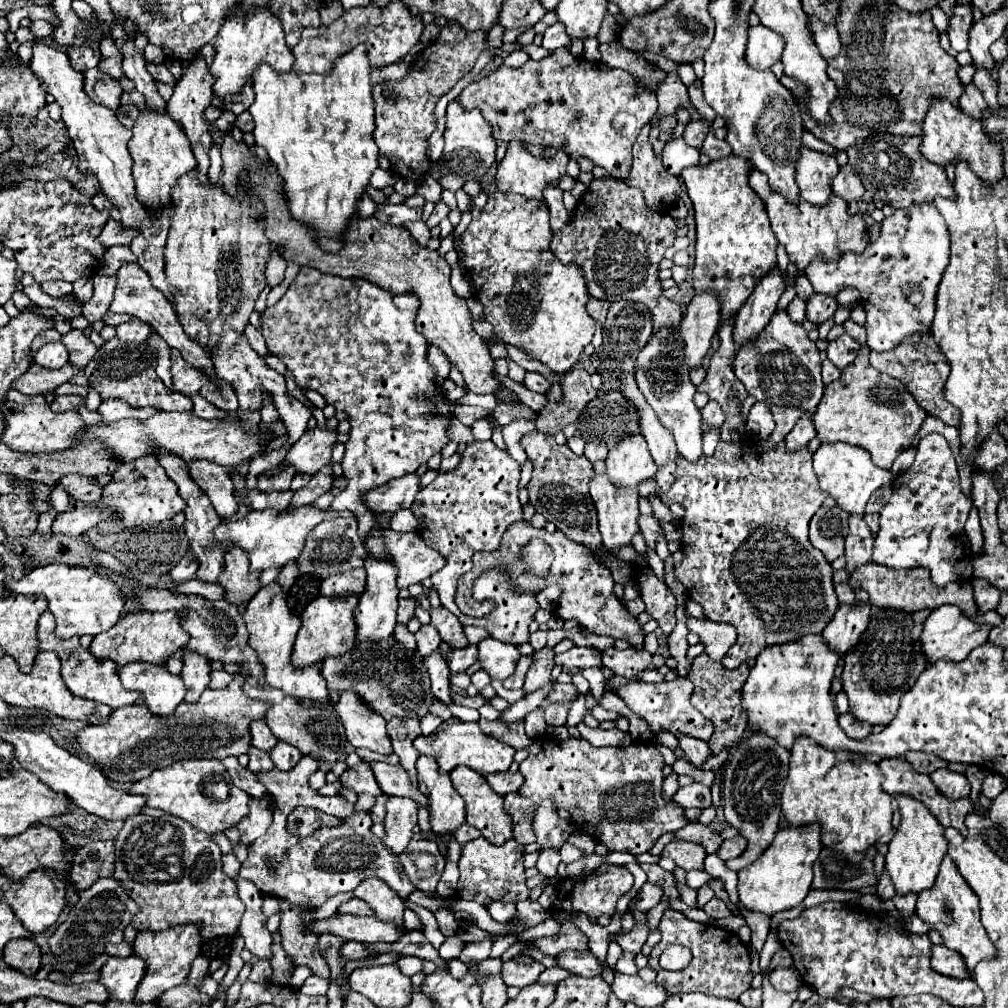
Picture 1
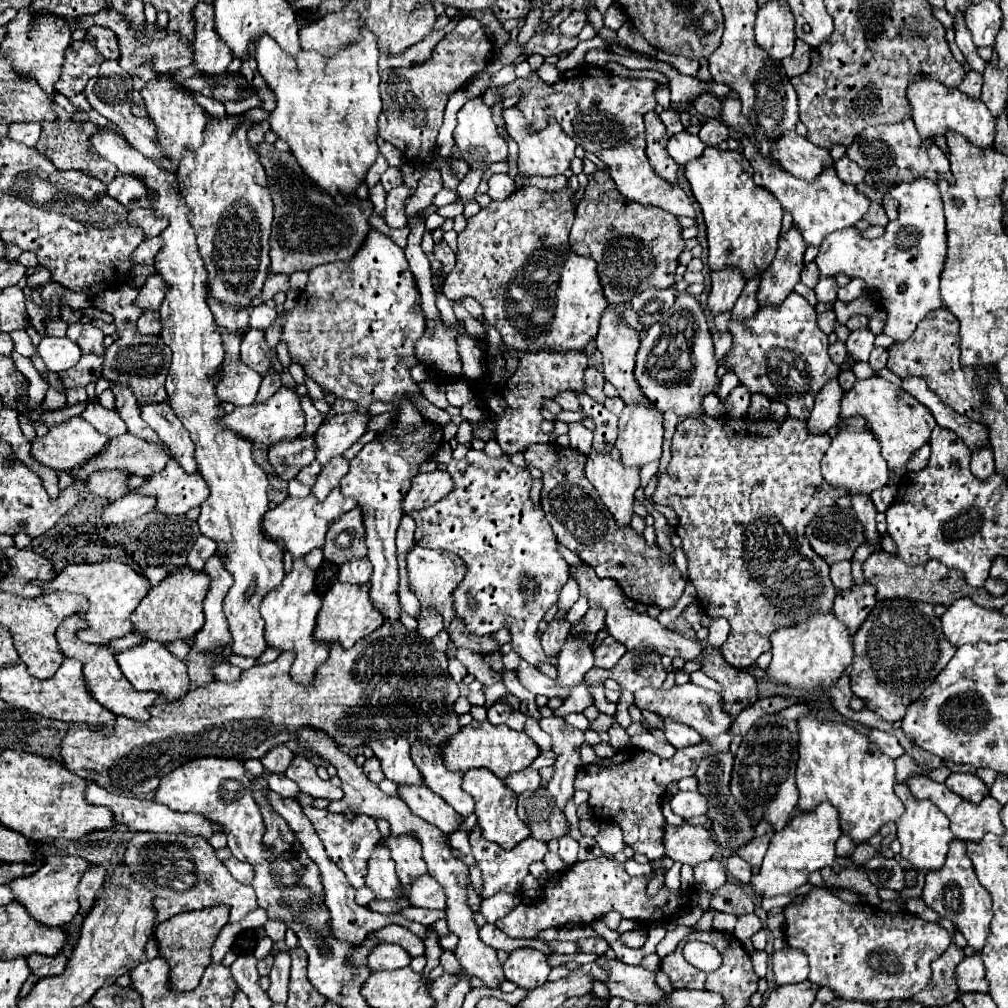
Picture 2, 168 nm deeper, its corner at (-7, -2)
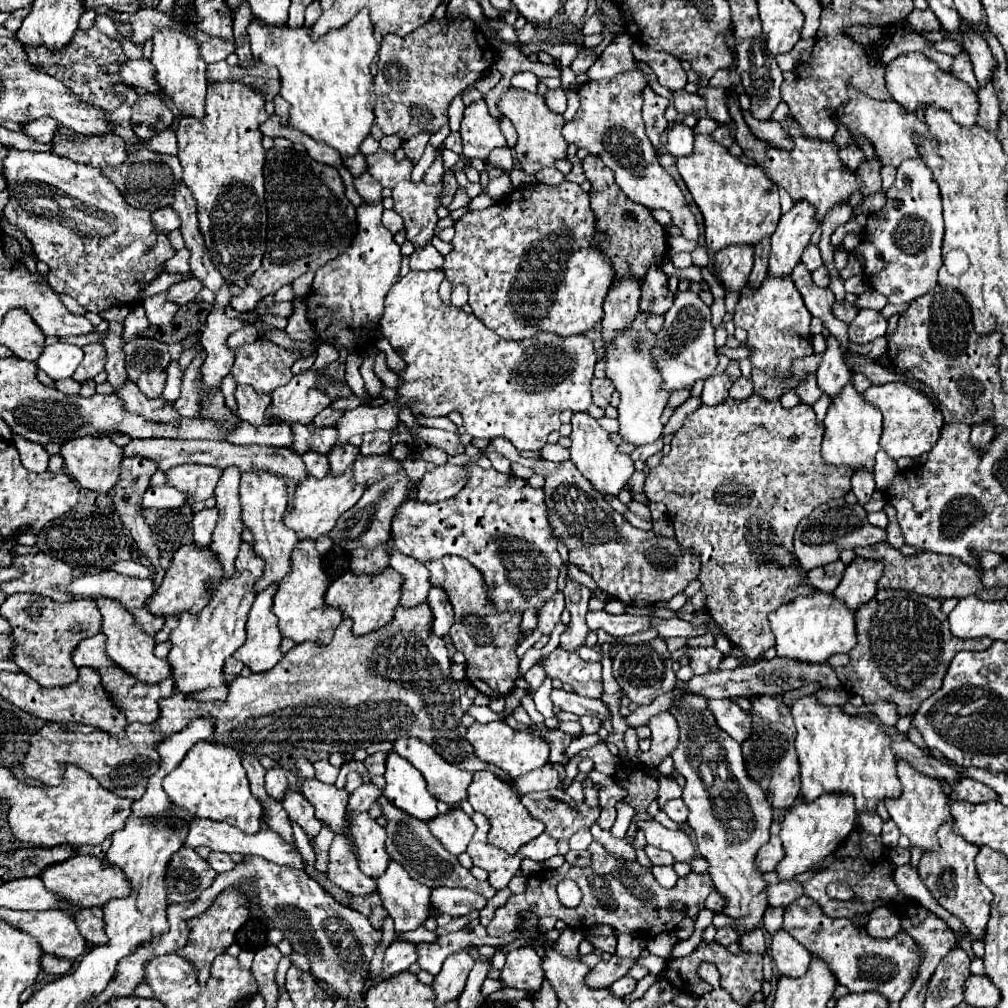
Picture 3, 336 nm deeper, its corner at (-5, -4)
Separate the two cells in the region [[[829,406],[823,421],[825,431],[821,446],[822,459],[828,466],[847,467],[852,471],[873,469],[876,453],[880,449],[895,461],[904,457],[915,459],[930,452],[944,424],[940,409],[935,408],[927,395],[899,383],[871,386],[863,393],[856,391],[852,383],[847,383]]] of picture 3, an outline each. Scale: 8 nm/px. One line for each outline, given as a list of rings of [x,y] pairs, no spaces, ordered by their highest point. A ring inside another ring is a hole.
[[[852,383],[843,386],[842,392],[832,399],[823,421],[825,427],[821,446],[822,459],[828,466],[847,467],[852,471],[873,469],[879,440],[883,430],[883,415],[866,402],[863,393],[856,391]]]
[[[889,383],[869,387],[863,392],[863,397],[883,415],[879,446],[891,459],[895,461],[904,457],[915,459],[932,450],[941,433],[944,420],[940,409],[935,408],[935,404],[927,395],[905,384]]]

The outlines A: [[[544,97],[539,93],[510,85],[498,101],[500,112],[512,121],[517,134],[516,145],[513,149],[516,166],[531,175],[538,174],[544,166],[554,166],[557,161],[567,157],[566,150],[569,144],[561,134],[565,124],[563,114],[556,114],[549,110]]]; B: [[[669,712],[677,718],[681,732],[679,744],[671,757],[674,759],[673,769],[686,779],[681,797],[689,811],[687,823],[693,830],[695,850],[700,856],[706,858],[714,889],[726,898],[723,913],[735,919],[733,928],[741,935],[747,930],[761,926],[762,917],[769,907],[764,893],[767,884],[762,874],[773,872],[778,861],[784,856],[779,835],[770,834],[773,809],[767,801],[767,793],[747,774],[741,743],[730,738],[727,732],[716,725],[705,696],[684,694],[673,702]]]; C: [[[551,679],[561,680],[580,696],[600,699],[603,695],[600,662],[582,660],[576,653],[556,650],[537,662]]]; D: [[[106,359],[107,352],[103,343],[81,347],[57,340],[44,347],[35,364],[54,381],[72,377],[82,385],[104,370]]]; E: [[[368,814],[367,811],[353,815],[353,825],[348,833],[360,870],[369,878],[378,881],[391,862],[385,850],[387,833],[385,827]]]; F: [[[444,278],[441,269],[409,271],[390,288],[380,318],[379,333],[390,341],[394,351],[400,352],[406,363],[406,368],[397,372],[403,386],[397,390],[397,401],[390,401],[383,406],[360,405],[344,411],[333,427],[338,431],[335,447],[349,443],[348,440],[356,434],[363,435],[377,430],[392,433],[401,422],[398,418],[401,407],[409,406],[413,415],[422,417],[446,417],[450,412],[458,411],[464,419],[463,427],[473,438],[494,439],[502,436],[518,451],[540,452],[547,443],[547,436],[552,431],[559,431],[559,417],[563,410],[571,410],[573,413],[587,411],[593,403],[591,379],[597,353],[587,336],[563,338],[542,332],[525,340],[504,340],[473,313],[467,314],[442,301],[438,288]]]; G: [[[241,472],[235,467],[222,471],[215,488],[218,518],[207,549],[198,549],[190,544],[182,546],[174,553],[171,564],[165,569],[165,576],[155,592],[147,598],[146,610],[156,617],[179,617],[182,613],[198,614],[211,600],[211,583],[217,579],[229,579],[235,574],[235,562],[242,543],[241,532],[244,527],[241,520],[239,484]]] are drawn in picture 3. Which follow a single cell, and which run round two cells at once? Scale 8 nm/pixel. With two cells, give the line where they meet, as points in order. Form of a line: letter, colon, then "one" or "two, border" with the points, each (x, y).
A: one
B: two, border (770, 835), (754, 859), (754, 865), (762, 873)
C: one
D: two, border (83, 347), (83, 358), (72, 376)
E: one
F: one
G: two, border (206, 549), (219, 562), (223, 578)

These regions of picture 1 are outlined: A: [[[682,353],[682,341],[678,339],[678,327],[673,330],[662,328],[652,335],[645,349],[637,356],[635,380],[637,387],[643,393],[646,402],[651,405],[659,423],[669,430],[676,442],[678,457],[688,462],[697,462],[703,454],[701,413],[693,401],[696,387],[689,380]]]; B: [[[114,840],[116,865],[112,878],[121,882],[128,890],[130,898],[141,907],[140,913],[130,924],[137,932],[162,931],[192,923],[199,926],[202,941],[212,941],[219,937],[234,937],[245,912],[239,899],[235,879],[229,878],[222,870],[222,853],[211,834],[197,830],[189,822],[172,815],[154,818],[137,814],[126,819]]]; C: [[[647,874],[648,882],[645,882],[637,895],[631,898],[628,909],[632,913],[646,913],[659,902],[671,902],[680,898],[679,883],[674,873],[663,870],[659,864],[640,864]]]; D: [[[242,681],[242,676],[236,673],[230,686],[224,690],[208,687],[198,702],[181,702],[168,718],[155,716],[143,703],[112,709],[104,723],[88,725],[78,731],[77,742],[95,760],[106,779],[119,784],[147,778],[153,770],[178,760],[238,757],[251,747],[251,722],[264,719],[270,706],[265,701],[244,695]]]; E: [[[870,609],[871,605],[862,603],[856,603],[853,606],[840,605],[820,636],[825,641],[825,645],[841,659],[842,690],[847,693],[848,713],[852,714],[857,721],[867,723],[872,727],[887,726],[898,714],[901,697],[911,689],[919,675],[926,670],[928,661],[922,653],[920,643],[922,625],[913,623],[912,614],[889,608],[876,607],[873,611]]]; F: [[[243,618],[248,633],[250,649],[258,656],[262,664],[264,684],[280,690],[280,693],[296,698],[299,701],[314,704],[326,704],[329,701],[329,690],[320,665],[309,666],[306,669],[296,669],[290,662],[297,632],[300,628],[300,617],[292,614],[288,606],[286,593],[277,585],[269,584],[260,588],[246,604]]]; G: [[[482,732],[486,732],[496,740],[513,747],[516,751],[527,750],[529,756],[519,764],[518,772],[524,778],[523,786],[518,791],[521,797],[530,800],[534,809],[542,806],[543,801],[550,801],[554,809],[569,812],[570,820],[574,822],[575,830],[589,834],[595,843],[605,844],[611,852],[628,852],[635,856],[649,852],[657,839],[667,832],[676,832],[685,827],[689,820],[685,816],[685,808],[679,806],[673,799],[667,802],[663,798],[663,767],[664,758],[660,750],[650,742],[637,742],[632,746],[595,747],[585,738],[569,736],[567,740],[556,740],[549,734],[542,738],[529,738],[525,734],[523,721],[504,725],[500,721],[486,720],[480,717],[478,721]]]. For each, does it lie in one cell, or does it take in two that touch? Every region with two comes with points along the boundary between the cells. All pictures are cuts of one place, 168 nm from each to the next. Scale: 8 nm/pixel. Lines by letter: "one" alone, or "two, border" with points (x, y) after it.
A: one
B: one
C: two, border (648, 881), (660, 887), (662, 891), (662, 895), (659, 898), (660, 901)
D: one
E: two, border (871, 611), (868, 623), (854, 649), (841, 660)
F: one
G: one

